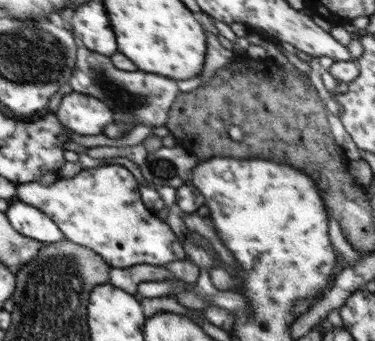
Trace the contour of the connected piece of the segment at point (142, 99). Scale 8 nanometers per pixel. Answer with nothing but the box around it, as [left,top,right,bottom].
[69,44,180,128]

